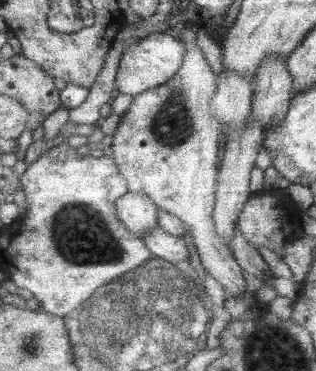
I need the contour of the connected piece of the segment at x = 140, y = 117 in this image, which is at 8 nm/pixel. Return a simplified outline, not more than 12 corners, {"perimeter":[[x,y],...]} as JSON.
{"perimeter":[[186,24],[182,68],[114,134],[130,191],[189,227],[227,296],[245,270],[214,216],[220,76]]}

